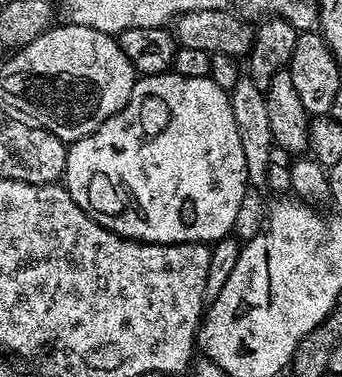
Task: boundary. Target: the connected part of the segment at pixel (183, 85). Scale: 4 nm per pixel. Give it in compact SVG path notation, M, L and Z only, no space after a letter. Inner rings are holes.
M171 71L156 73L153 77L141 76L136 82L130 99L106 123L102 123L90 135L71 142L68 145L68 158L62 178L68 194L102 227L114 231L119 237L128 237L131 241L142 241L146 245L173 245L198 241L215 243L233 232L236 220L240 217L240 208L244 205L244 192L250 189L248 172L246 171L246 155L242 155L242 142L238 140L238 127L234 124L234 111L230 107L230 96L211 77L202 79L186 79Z

